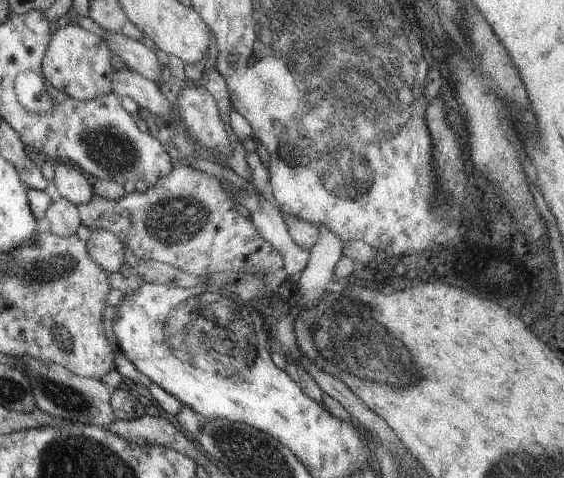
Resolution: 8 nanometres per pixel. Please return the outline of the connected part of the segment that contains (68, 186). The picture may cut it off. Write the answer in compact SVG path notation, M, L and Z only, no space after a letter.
M54 163L54 178L51 184L51 191L74 206L88 203L92 199L93 191L89 181L74 167L64 163Z

